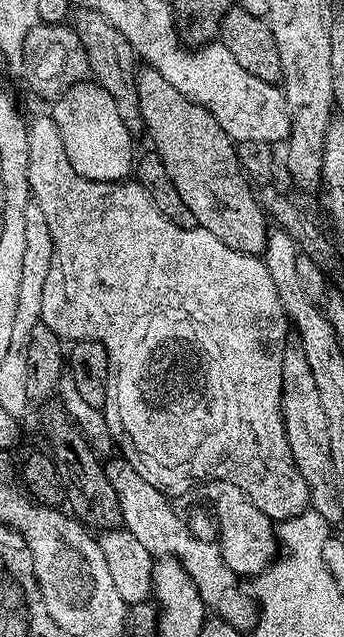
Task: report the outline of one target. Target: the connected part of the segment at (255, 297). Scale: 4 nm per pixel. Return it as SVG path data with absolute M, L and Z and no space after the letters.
M45 112L38 118L28 119L27 172L32 201L51 232L53 245L51 268L48 269L47 280L43 284L42 323L63 340L92 340L107 348L111 367L111 390L115 395L115 402L117 398L117 418L133 445L133 451L127 454L127 458L133 463L135 472L139 472L139 476L143 476L147 484L155 484L155 488L159 488L166 496L187 493L192 482L201 484L206 480L227 480L231 484L239 484L251 504L255 504L255 508L259 508L259 512L263 512L268 518L284 520L302 514L309 506L309 489L303 476L299 476L299 468L291 456L281 415L287 317L264 261L256 254L244 254L227 248L223 240L215 240L215 236L211 236L211 232L206 230L188 230L176 226L174 222L167 220L167 216L163 216L163 212L159 212L155 200L151 200L149 193L136 180L100 182L79 176L75 168L71 168L71 160L67 160L67 152L63 149L63 136L59 136L59 128L52 113Z

